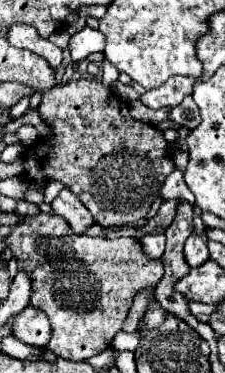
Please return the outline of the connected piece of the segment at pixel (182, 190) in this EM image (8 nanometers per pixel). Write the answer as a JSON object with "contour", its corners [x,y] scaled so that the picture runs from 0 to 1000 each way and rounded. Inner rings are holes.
{"contour":[[[769,453],[769,464],[733,480],[733,491],[716,501],[716,528],[724,534],[822,534],[849,550],[867,544],[862,520],[822,496],[822,458]]]}

